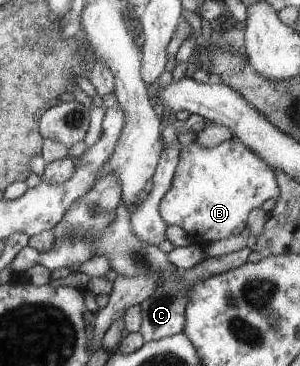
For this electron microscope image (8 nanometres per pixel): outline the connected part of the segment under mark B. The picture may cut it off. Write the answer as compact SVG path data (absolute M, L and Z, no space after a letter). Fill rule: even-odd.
M231 136L210 148L200 146L194 141L180 146L171 183L159 200L158 210L165 226L180 226L194 244L204 247L214 240L240 234L246 226L246 214L252 208L260 207L267 198L275 199L278 195L278 179L272 168L258 154Z

